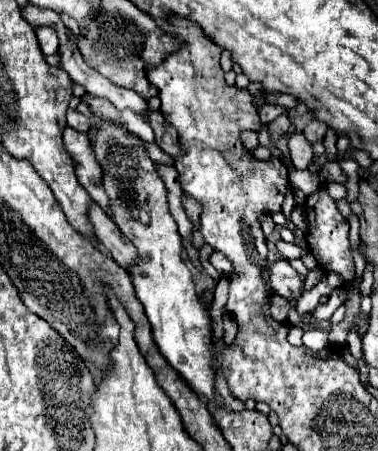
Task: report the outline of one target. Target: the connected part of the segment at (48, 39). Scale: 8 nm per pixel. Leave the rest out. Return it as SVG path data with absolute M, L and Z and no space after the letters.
M38 26L36 36L38 36L38 42L40 42L40 50L46 56L50 56L50 54L54 54L58 50L58 36L56 36L56 32L52 28Z

